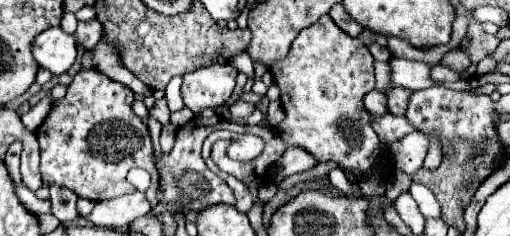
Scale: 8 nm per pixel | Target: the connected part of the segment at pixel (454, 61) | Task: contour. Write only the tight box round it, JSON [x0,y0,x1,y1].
[442,49,470,73]

